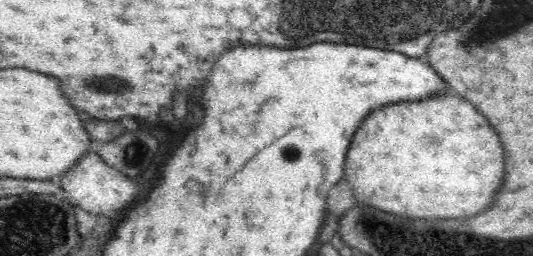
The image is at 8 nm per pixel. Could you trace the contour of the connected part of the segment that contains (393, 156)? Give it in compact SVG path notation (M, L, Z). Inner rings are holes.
M443 93L439 97L421 99L421 101L399 101L394 105L383 106L383 109L373 111L365 119L361 129L357 131L357 137L353 137L353 143L345 157L344 179L353 185L355 199L359 203L377 207L385 213L395 213L395 215L411 217L411 219L469 219L469 217L475 217L477 213L483 213L485 209L489 209L489 205L493 203L493 197L497 195L497 191L503 183L503 177L505 177L505 149L503 149L501 139L497 137L495 129L489 125L485 115L481 115L469 101L451 93Z

